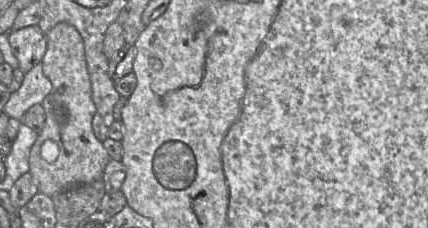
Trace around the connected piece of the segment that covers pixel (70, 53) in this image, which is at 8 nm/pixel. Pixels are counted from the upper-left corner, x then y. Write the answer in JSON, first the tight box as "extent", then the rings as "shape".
{"extent":[29,22,110,197],"shape":[[[60,22],[45,36],[42,71],[50,80],[52,90],[41,104],[46,119],[30,152],[29,172],[38,191],[52,197],[76,185],[102,179],[110,157],[92,129],[96,107],[81,35],[72,25]]]}

